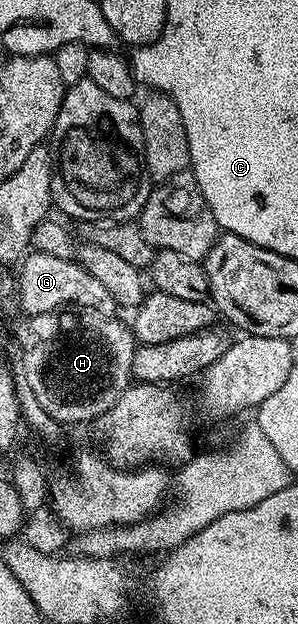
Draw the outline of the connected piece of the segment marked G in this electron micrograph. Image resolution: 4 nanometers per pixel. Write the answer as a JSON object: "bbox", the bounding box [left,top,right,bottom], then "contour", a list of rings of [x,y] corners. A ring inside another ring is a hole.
{"bbox":[17,250,117,317],"contour":[[[32,250],[23,256],[17,271],[17,300],[23,306],[24,316],[30,317],[60,310],[68,305],[72,307],[88,307],[102,315],[114,316],[117,304],[113,293],[96,281],[91,274],[85,273],[83,266],[75,259],[49,257],[49,253]]]}

